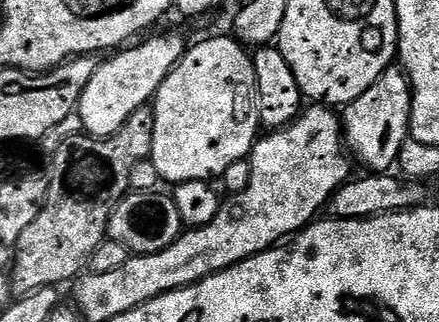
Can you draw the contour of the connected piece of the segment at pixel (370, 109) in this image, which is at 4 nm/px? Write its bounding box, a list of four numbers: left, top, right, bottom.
[341,65,411,173]

